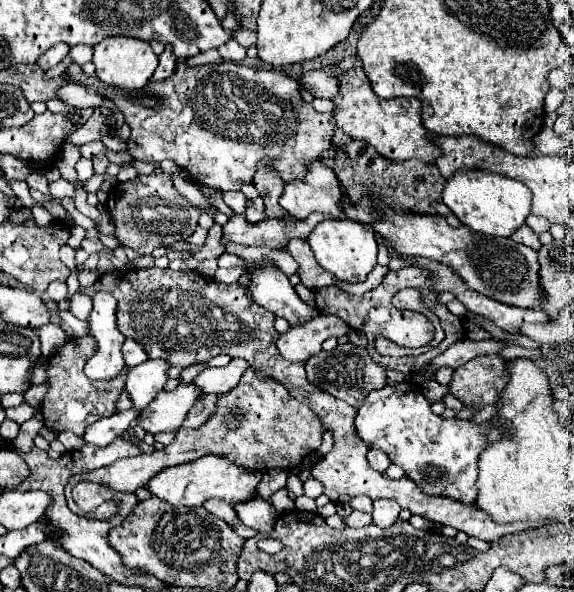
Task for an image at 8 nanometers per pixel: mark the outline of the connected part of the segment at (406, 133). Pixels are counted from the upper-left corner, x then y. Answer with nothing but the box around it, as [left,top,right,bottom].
[333,69,441,163]

